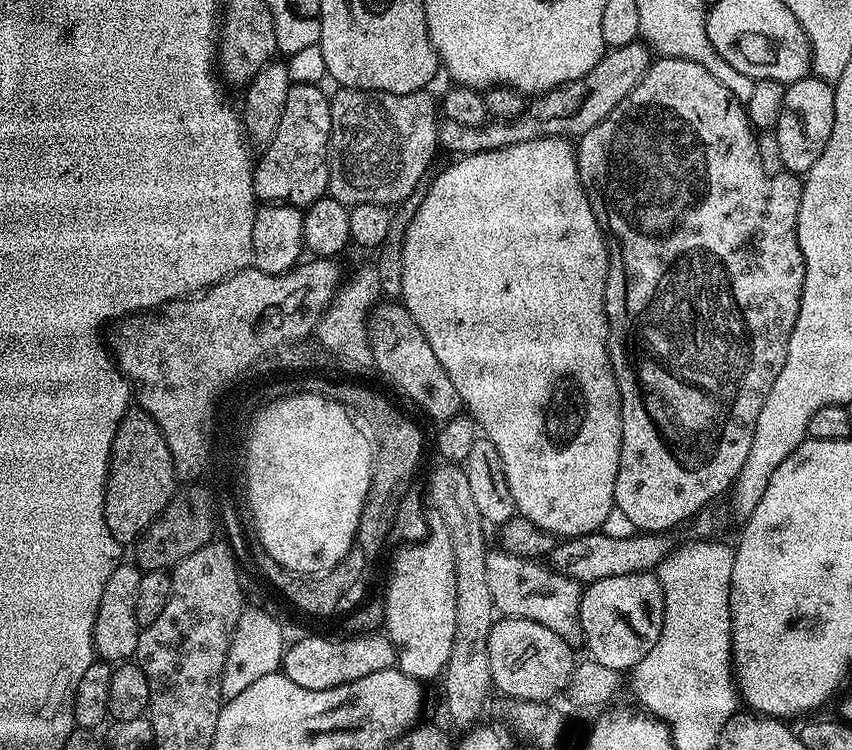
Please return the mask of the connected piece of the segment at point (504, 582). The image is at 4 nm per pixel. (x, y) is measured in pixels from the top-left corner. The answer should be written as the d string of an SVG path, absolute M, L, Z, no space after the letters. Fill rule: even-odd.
M499 550L489 551L486 558L486 578L492 601L496 604L496 612L501 617L513 616L538 622L546 626L546 630L554 630L554 634L558 634L558 638L568 644L583 645L584 631L580 625L582 585L568 576L561 576L559 572L546 566L542 568L538 564L541 563L522 556L509 556Z

